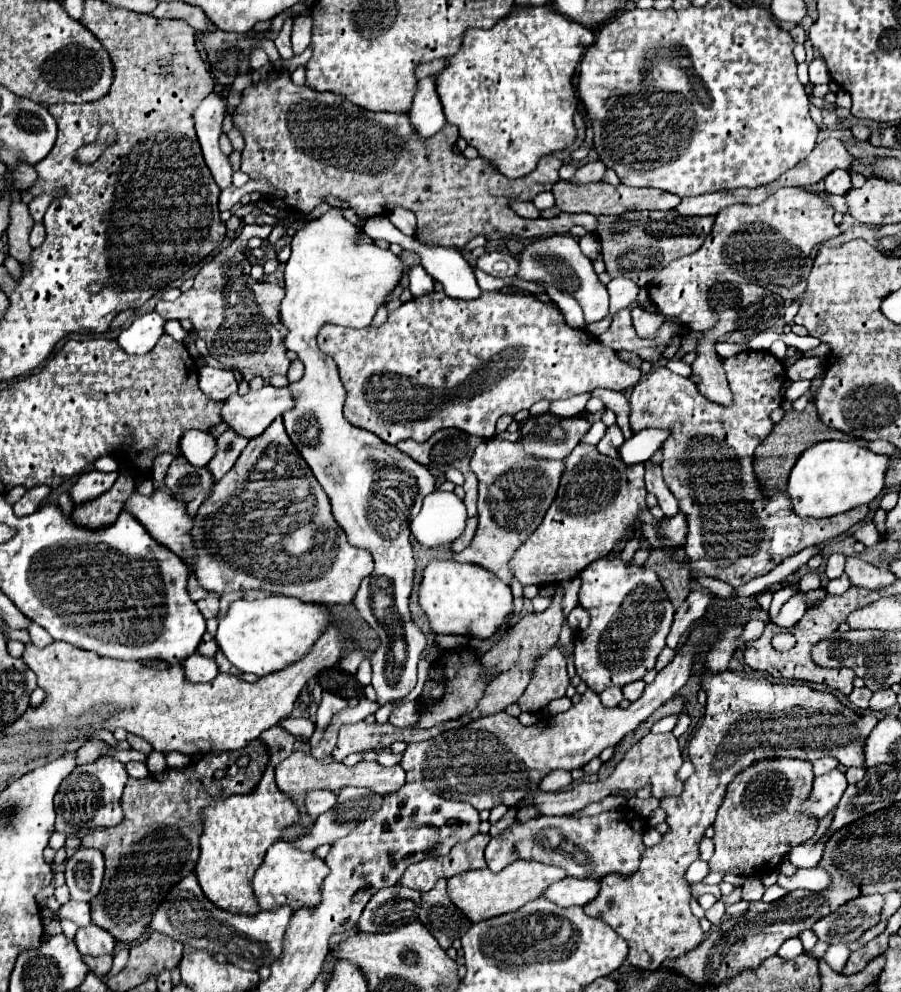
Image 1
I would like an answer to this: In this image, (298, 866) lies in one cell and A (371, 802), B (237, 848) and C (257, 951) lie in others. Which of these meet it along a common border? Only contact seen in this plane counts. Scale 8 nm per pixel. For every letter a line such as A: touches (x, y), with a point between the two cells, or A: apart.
A: touches (300, 848)
B: touches (255, 871)
C: touches (277, 907)

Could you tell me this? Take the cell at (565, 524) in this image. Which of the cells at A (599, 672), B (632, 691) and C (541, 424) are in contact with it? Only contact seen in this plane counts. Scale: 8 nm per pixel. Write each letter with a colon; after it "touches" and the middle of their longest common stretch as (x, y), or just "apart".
A: touches (595, 560)
B: apart
C: touches (570, 452)

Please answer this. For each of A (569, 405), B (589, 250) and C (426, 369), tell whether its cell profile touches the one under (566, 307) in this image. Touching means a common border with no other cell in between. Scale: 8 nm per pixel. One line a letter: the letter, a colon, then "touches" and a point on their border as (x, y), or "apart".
A: apart
B: apart
C: touches (564, 318)

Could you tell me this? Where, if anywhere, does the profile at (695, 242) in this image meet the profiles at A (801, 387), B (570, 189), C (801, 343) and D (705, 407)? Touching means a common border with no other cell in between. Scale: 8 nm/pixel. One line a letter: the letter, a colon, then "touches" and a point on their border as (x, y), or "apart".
A: apart
B: touches (634, 210)
C: apart
D: apart

